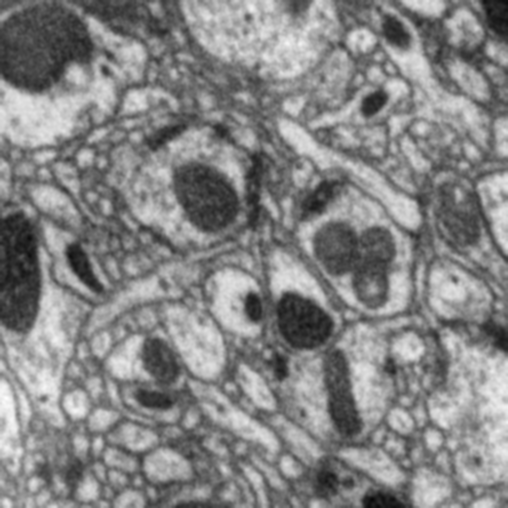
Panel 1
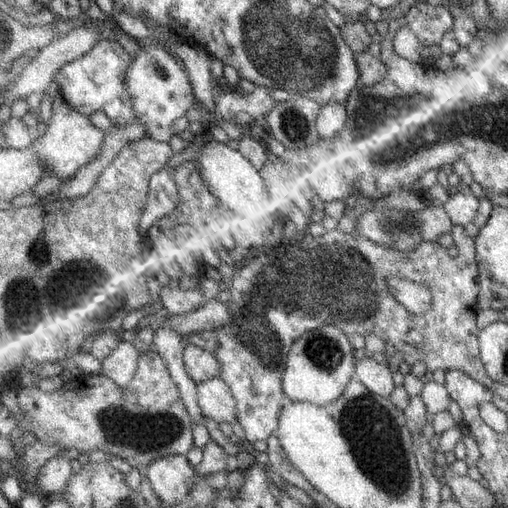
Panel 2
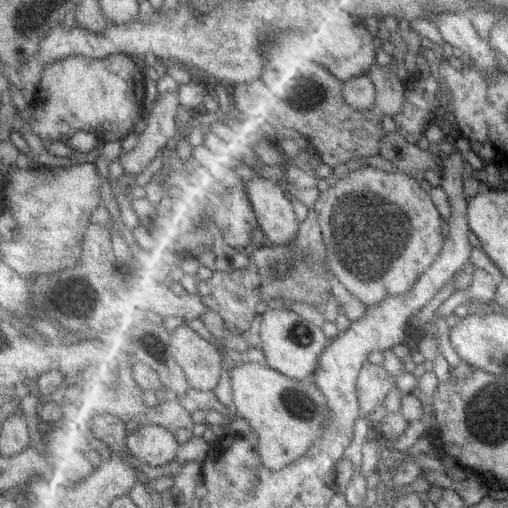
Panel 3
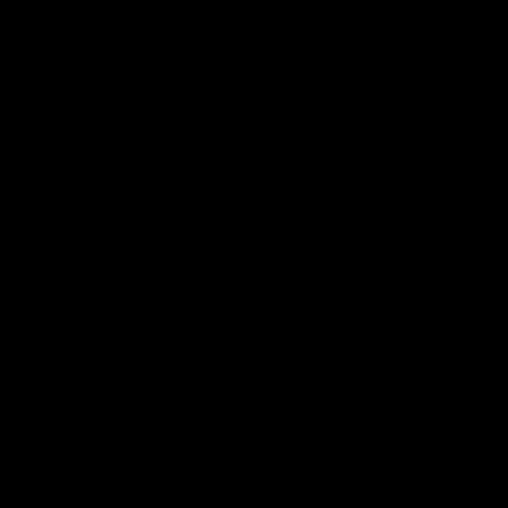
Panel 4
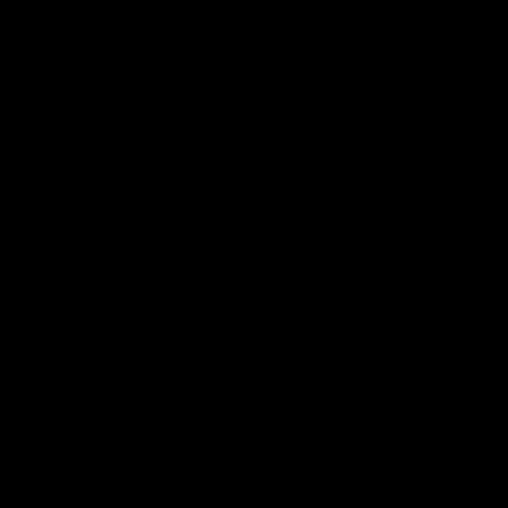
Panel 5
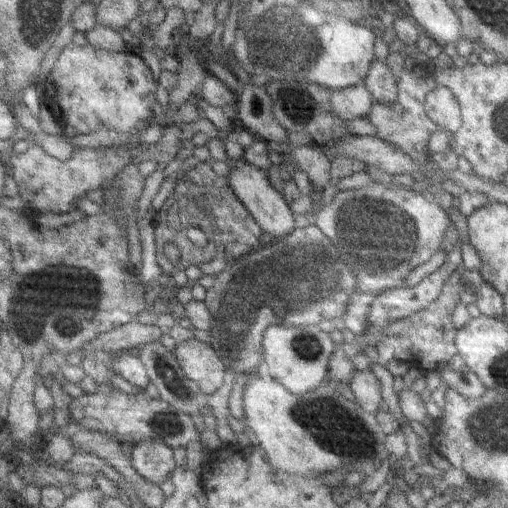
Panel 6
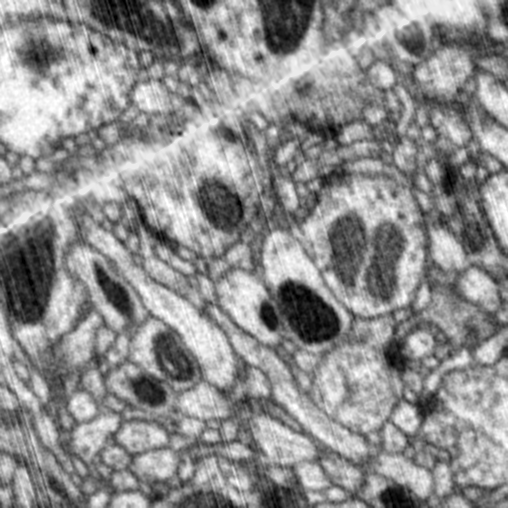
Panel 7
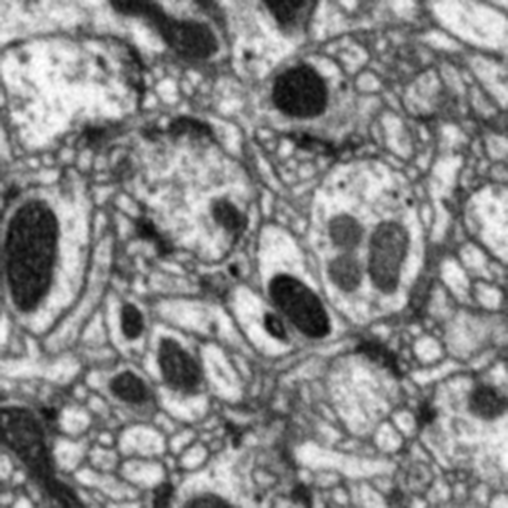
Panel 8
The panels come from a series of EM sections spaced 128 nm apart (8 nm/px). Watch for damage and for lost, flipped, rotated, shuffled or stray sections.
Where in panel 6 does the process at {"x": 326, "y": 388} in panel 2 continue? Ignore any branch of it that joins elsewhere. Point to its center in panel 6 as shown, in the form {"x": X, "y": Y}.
{"x": 296, "y": 357}

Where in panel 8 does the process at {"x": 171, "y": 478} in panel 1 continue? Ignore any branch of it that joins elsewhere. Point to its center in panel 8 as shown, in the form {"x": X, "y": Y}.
{"x": 147, "y": 476}

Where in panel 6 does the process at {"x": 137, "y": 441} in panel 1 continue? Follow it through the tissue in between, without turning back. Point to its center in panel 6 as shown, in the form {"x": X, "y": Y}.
{"x": 153, "y": 460}

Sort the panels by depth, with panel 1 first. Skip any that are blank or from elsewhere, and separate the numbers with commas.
1, 7, 8, 3, 6, 2

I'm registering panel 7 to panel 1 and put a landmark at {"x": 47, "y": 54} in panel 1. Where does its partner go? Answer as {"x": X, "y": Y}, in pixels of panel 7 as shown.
{"x": 42, "y": 57}

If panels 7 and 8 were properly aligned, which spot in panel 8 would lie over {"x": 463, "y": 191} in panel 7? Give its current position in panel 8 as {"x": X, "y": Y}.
{"x": 458, "y": 194}

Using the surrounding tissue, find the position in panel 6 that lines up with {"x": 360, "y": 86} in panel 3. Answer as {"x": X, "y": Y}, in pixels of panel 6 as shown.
{"x": 357, "y": 92}

